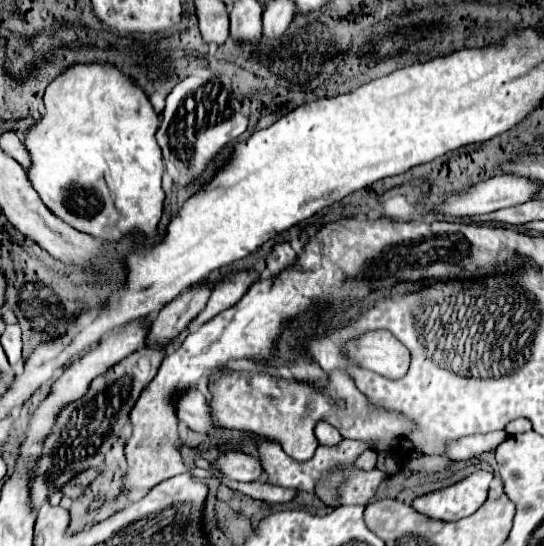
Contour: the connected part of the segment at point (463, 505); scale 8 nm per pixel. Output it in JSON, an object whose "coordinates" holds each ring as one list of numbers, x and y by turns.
{"coordinates":[[476,470,454,486,446,486,414,498,412,506,434,520,460,520,474,514,488,496,492,474]]}

